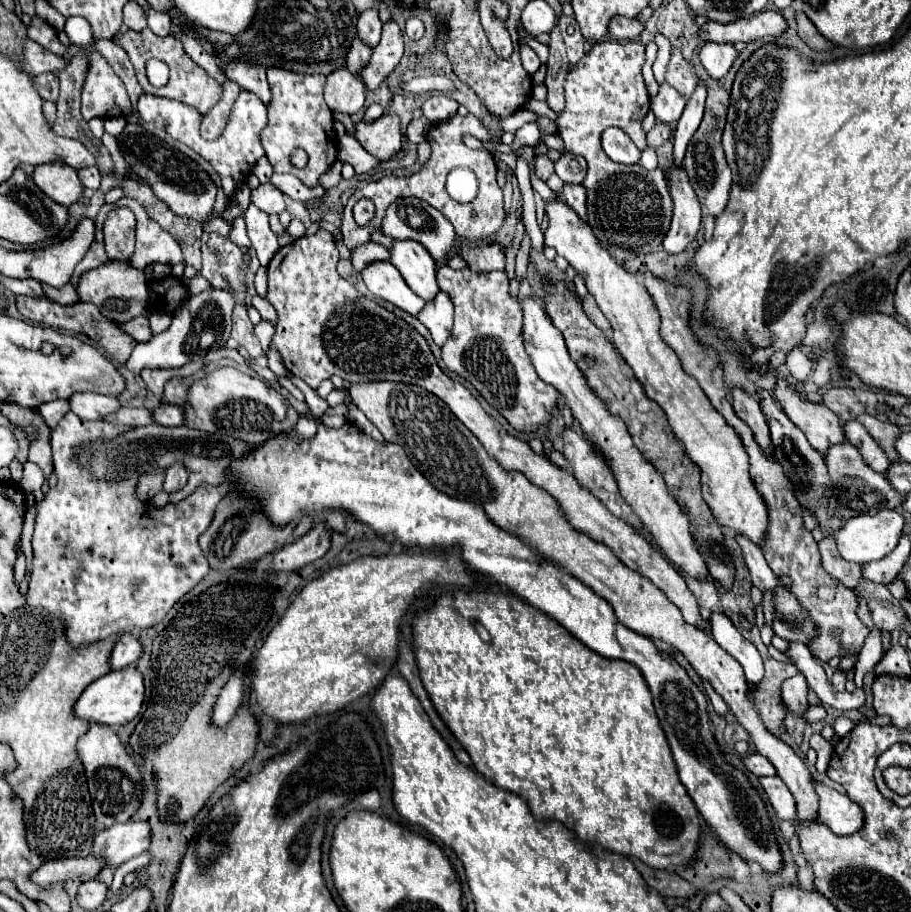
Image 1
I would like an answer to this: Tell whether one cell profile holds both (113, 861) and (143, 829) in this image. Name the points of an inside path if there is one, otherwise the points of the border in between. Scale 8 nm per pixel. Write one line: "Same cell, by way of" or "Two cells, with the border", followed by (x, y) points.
Same cell, by way of (131, 845)

